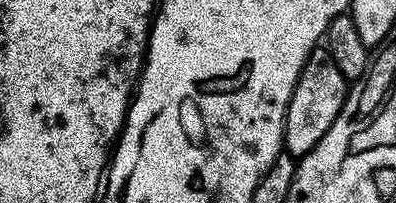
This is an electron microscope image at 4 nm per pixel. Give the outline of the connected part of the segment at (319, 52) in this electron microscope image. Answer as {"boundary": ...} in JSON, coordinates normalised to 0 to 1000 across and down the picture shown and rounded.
{"boundary":[[[828,227],[793,232],[755,360],[755,399],[725,517],[715,724],[727,759],[758,773],[785,754],[785,734],[795,734],[795,714],[816,695],[826,635],[854,621],[864,581],[861,542],[871,527],[871,483],[881,468],[881,429],[866,360],[856,360],[856,320],[846,320],[846,281],[836,281]]]}

